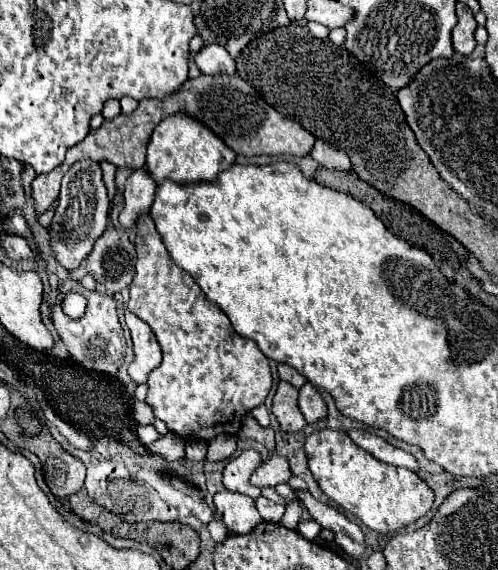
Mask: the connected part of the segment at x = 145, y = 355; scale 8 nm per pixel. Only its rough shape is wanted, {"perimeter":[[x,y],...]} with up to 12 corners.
{"perimeter":[[128,309],[124,321],[134,341],[128,373],[146,383],[162,361],[158,339]]}

